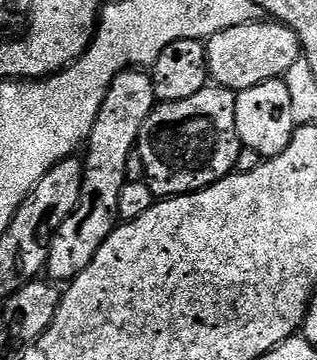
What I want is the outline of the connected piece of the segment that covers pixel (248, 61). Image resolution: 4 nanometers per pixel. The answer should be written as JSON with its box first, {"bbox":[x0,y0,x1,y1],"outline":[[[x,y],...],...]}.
{"bbox":[205,20,301,92],"outline":[[[256,20],[225,28],[206,39],[205,45],[210,81],[236,92],[253,88],[265,80],[282,78],[301,56],[299,37],[295,31],[274,20]]]}

